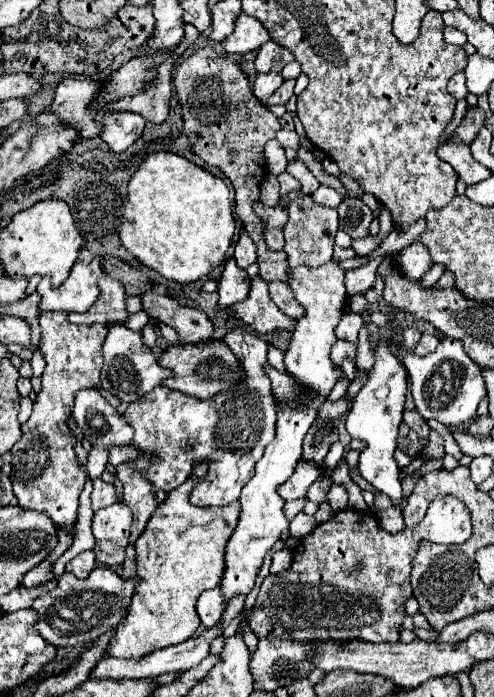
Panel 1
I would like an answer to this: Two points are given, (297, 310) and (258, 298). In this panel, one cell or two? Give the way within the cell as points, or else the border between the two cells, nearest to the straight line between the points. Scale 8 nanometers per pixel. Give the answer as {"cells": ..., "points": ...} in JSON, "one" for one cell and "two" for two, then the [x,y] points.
{"cells":"two","points":[[267,283],[268,292],[270,298],[272,299],[272,302],[274,302],[274,304],[276,304],[276,306],[286,316],[295,319]]}

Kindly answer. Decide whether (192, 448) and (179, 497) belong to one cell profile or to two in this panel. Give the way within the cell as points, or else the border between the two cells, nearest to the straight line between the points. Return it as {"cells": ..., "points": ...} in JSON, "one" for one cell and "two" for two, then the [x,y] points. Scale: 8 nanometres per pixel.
{"cells":"two","points":[[167,493],[183,484],[188,479],[188,476],[191,476],[191,469],[197,463],[208,459],[209,464]]}

